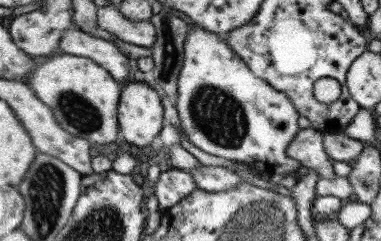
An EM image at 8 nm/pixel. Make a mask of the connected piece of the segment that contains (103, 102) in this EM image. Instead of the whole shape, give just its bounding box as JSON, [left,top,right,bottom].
[26,55,122,144]

